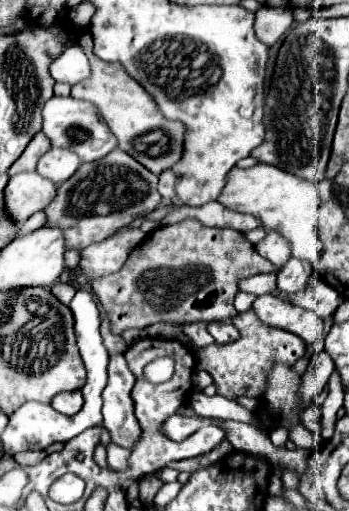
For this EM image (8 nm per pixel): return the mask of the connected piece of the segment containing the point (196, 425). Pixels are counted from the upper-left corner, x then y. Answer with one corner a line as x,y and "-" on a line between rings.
174,415
166,421
166,427
162,427
166,431
166,435
172,441
182,441
188,435
196,433
200,427
208,427
208,425
216,425
216,421
210,419
194,419
194,417
184,417
184,415

